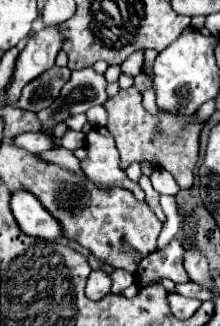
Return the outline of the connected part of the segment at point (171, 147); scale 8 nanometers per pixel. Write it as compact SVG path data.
M136 87L120 89L118 95L110 97L104 103L108 113L108 131L116 139L116 147L120 151L120 167L126 171L130 163L154 163L160 169L166 169L178 183L180 189L190 189L194 183L194 167L198 163L198 147L200 147L200 131L204 127L202 121L196 121L196 115L188 115L186 119L174 119L174 115L166 115L166 111L158 111L152 115L142 105L142 93Z

